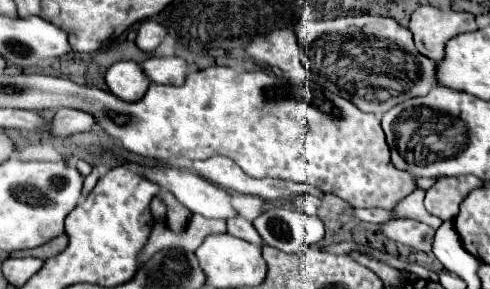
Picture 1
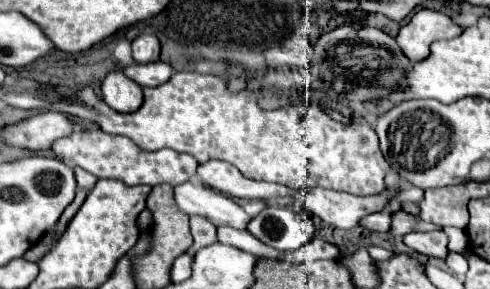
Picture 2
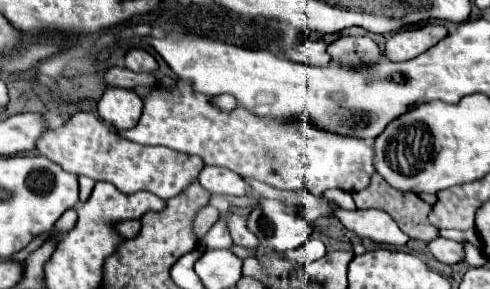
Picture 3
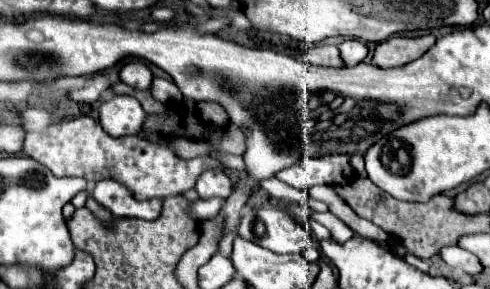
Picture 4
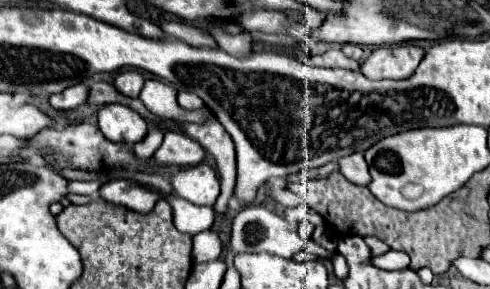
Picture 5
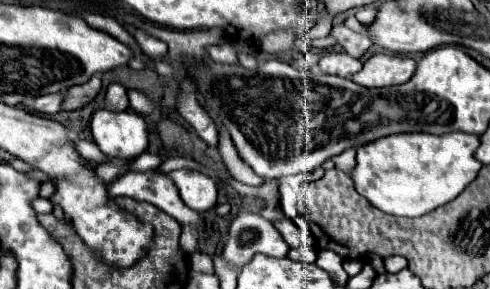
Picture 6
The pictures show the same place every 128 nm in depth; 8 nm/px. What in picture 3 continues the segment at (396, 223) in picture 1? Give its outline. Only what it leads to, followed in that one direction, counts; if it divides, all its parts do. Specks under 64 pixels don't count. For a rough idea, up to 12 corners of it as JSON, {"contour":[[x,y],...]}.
{"contour":[[436,238],[428,244],[444,264],[464,262],[464,246]]}

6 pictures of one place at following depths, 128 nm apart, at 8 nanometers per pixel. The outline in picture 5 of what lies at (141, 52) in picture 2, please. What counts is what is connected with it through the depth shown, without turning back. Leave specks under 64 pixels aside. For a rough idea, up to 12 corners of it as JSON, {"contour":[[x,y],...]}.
{"contour":[[138,70],[116,76],[114,86],[120,94],[136,98],[144,86]]}

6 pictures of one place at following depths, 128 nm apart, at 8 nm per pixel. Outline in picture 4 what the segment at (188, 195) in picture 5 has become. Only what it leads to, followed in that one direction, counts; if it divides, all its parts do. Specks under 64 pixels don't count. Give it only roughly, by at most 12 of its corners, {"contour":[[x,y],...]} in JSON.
{"contour":[[220,170],[198,176],[194,190],[202,200],[228,198],[232,182]]}

